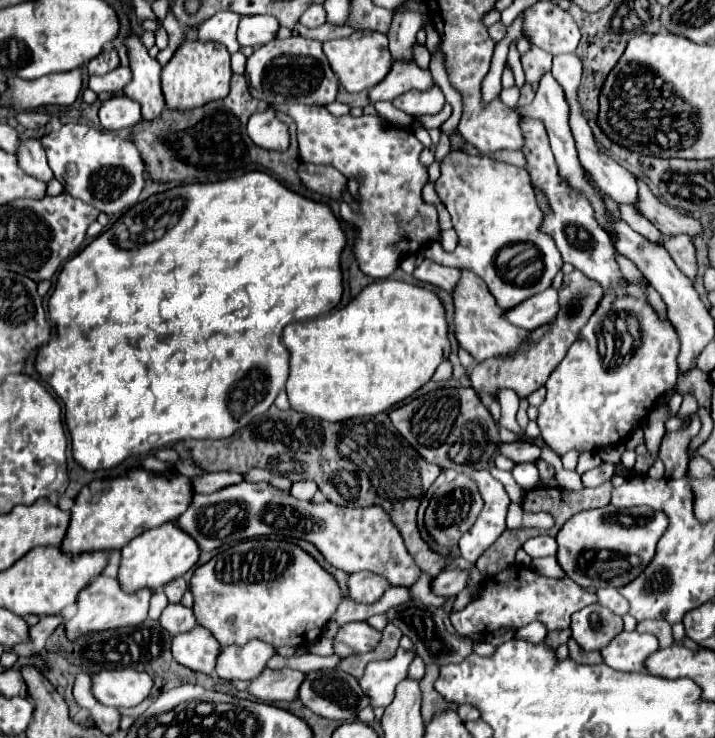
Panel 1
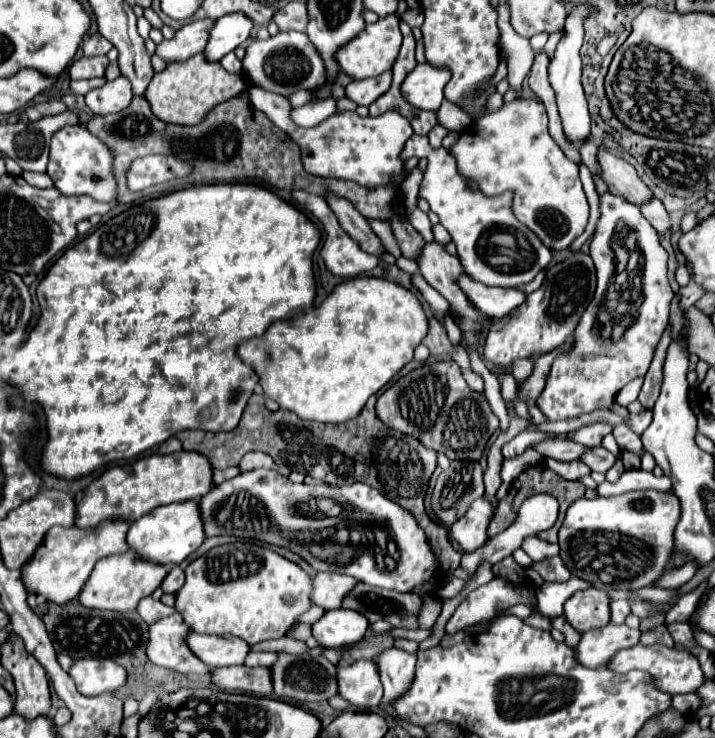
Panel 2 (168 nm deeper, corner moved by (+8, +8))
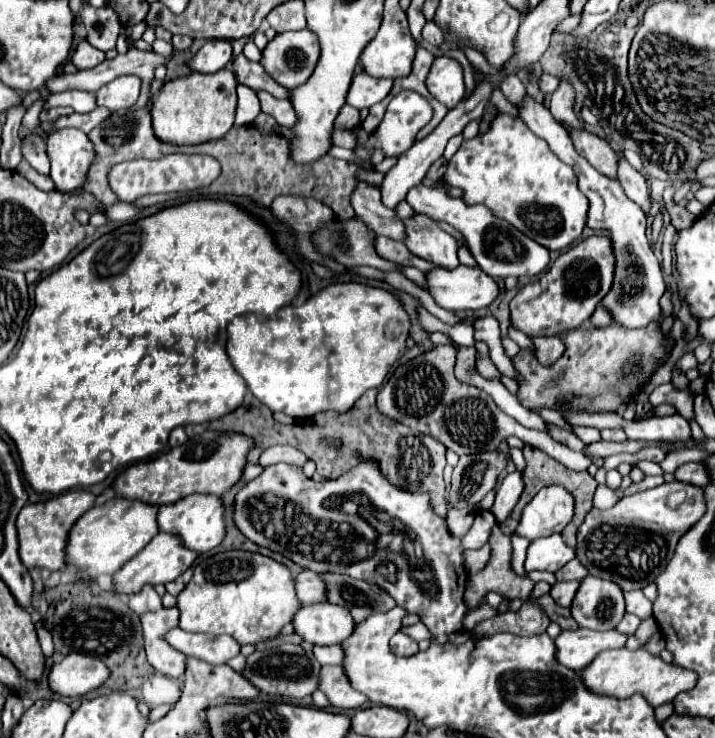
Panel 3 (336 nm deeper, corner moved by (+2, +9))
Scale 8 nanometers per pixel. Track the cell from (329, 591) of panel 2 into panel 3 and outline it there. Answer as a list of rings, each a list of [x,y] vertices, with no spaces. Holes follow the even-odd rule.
[[[305,569],[295,577],[295,587],[297,587],[297,597],[303,605],[325,601],[325,585],[321,585],[321,573]]]

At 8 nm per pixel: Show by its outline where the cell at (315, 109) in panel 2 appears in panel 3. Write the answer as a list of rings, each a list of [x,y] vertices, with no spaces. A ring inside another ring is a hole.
[[[257,93],[259,95],[259,101],[261,101],[261,109],[275,117],[275,121],[279,125],[287,125],[287,127],[293,127],[297,121],[299,121],[299,115],[295,113],[295,109],[291,107],[291,101],[285,101],[285,99],[275,99],[273,95],[269,93]]]

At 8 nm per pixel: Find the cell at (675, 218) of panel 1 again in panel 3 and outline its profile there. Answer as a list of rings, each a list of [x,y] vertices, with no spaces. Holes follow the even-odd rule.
[[[571,131],[573,145],[581,157],[585,157],[599,173],[617,179],[617,155],[607,139],[593,131]]]

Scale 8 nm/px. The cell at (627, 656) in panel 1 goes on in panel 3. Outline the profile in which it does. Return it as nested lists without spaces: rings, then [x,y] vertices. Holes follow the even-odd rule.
[[[577,629],[577,631],[563,631],[557,639],[557,659],[561,665],[583,671],[591,661],[607,649],[625,647],[629,635],[617,633],[617,629],[609,631],[593,631],[593,629]]]

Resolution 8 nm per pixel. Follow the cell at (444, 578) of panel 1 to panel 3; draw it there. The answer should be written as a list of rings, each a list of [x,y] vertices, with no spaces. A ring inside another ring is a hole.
[[[563,487],[541,489],[523,509],[517,535],[533,541],[561,533],[573,517],[573,495]]]

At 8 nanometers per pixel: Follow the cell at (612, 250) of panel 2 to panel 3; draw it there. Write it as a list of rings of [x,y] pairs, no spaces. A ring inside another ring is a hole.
[[[525,95],[521,99],[521,103],[517,103],[517,111],[519,111],[519,117],[527,123],[527,127],[535,135],[543,137],[549,143],[551,151],[563,163],[567,163],[575,169],[575,175],[579,179],[579,189],[589,199],[587,227],[607,231],[607,235],[611,239],[613,255],[615,255],[615,277],[613,277],[611,291],[601,301],[603,309],[613,317],[613,323],[617,323],[621,327],[631,329],[633,325],[649,325],[651,321],[655,321],[661,315],[659,299],[665,293],[665,281],[663,281],[659,259],[655,257],[653,247],[647,239],[647,217],[645,217],[643,209],[625,195],[625,191],[621,189],[621,185],[617,181],[601,175],[573,149],[573,141],[569,141],[567,131],[553,119],[553,115],[549,113],[547,107],[537,103],[531,95]]]

